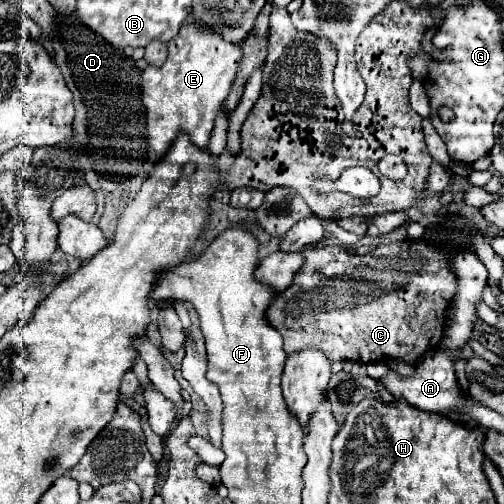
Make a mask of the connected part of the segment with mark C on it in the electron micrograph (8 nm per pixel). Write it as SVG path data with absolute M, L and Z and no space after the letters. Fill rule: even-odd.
M427 244L415 246L421 258L419 272L403 272L403 270L373 270L373 268L341 268L341 270L325 270L321 272L311 286L297 286L291 284L285 292L279 292L275 300L269 304L265 316L269 324L281 332L283 336L283 350L287 354L299 352L303 348L319 348L327 352L331 362L335 360L351 360L351 362L377 362L381 358L401 358L405 362L417 362L421 354L435 348L443 336L445 324L445 310L453 292L457 288L457 278L447 268L451 256L445 252L437 252ZM349 282L355 282L353 288Z

